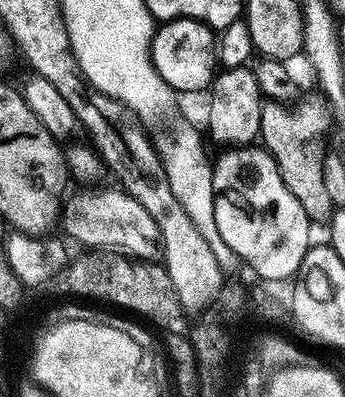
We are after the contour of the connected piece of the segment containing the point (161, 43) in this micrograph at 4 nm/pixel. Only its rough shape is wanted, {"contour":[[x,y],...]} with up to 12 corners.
{"contour":[[202,20],[164,21],[153,65],[174,92],[204,93],[219,40]]}

